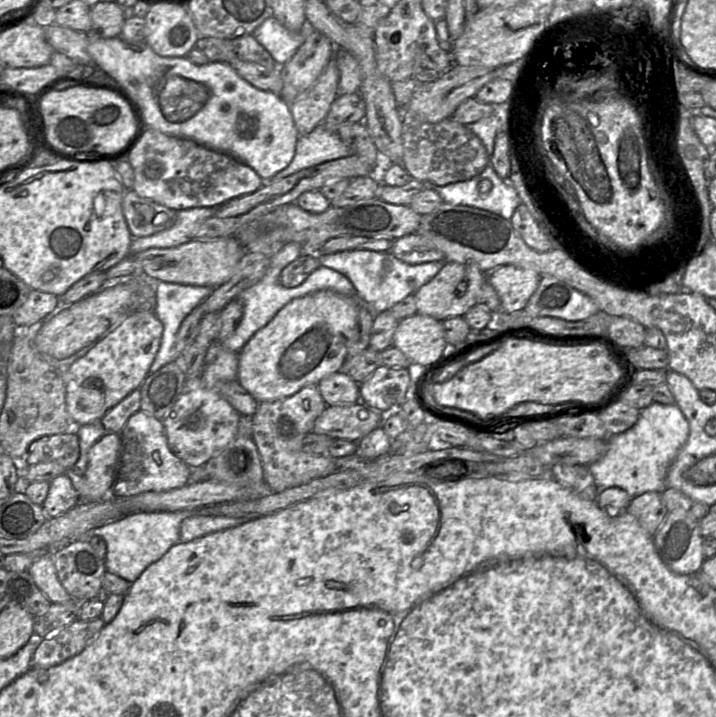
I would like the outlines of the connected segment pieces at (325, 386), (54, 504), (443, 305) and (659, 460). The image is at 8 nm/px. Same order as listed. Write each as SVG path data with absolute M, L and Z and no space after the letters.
M343 370L325 377L317 387L327 406L349 405L360 401L360 385Z
M66 474L49 482L49 490L42 507L48 518L59 516L79 504L80 497Z
M446 262L440 272L413 295L417 314L444 321L452 317L463 317L478 303L478 292L486 281L486 274L476 264Z
M653 402L640 411L637 422L617 435L608 435L605 454L588 467L598 490L618 487L632 498L668 488L667 471L689 436L689 424L680 408Z

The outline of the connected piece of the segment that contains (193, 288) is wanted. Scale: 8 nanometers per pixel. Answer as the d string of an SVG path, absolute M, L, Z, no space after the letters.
M158 281L155 314L163 324L163 334L149 374L175 360L175 342L183 320L204 301L215 287Z

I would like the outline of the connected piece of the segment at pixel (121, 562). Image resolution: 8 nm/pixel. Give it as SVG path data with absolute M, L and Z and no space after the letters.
M188 511L134 512L103 526L88 530L76 539L62 539L60 548L75 541L89 542L93 536L102 537L107 544L106 571L134 583L145 569L158 561L173 545L180 541L182 521L189 517Z

